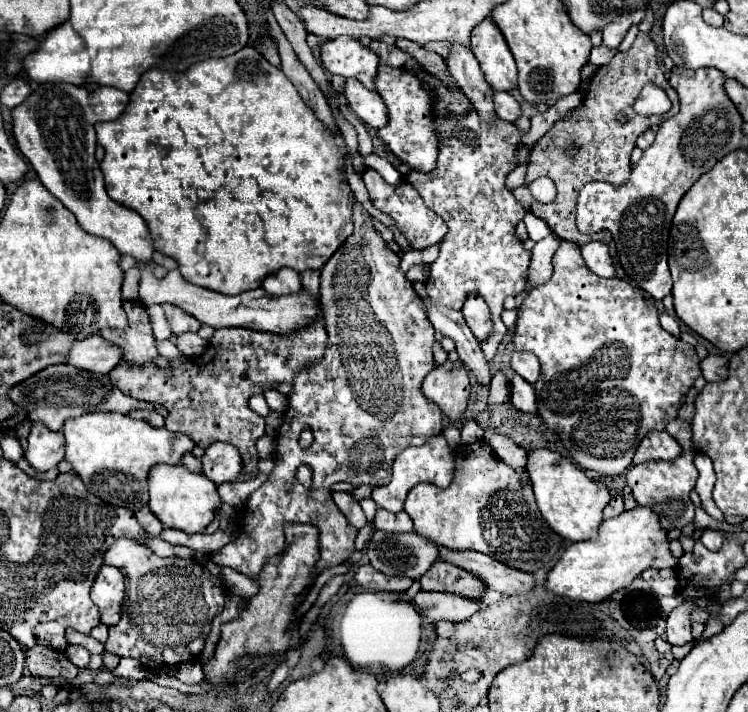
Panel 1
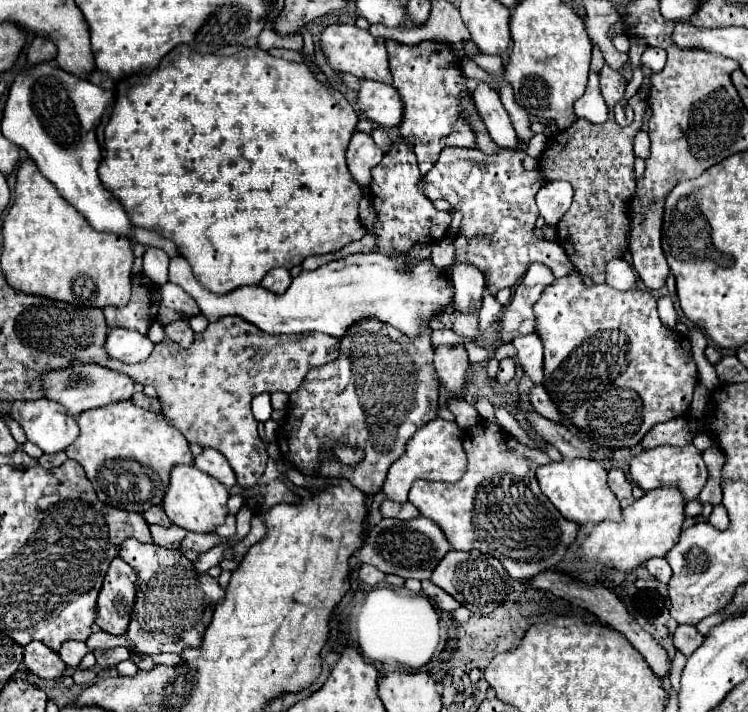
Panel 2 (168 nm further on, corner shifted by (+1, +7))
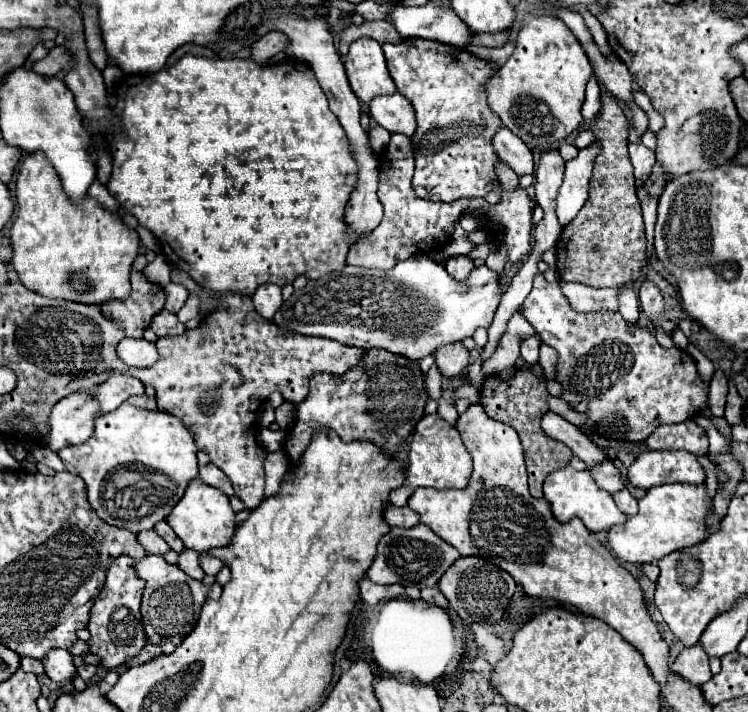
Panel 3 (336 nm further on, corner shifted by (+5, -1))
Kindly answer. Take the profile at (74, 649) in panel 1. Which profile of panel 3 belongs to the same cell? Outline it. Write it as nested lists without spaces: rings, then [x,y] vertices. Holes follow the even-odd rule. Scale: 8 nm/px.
[[[49,650],[47,652],[47,658],[41,660],[43,666],[45,666],[45,674],[55,680],[55,682],[61,682],[61,680],[71,680],[75,676],[75,666],[73,666],[73,656],[67,652],[67,650]]]

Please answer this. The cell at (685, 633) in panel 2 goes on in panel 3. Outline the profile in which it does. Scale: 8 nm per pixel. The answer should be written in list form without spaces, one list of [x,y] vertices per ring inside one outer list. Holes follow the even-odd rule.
[[[699,644],[683,648],[683,652],[675,658],[671,670],[693,686],[703,686],[713,676],[709,672],[709,656]]]

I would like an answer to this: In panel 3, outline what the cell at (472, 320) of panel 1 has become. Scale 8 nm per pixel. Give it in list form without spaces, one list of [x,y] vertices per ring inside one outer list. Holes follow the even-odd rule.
[[[453,256],[445,262],[445,270],[453,276],[453,278],[461,278],[465,280],[469,276],[469,272],[473,270],[473,260],[467,256]]]

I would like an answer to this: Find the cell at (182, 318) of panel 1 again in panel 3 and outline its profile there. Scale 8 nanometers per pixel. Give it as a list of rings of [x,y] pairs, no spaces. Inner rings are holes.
[[[167,284],[165,294],[167,294],[167,302],[165,302],[167,312],[177,312],[185,304],[185,300],[189,296],[187,288],[181,286],[181,284]]]

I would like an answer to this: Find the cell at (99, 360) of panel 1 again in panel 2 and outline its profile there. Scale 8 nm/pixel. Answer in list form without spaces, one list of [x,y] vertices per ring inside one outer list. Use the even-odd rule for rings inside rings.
[[[111,328],[103,346],[109,358],[115,358],[119,362],[141,362],[155,348],[155,344],[147,336],[125,328]]]

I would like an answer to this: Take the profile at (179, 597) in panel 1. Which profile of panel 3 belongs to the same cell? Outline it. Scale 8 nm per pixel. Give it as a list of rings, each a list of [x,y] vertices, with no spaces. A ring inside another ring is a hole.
[[[145,556],[135,566],[135,570],[139,578],[147,582],[141,604],[143,628],[147,632],[147,640],[151,644],[161,646],[163,654],[171,654],[181,644],[181,640],[195,628],[201,614],[201,606],[207,600],[209,588],[203,582],[187,576],[175,564],[167,564],[163,556]]]

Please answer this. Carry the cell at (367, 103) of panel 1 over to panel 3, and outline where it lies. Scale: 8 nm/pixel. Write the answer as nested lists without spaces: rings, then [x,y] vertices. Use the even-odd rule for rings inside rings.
[[[397,94],[391,96],[377,96],[371,100],[369,104],[371,110],[371,118],[375,118],[375,122],[379,126],[383,126],[385,130],[399,132],[405,136],[413,136],[415,134],[415,110],[411,106],[411,102]]]

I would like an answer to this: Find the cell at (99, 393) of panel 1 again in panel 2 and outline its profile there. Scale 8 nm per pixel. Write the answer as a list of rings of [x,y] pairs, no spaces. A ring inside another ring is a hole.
[[[75,364],[69,368],[49,370],[41,376],[41,384],[43,384],[45,398],[65,406],[67,414],[71,416],[79,416],[83,410],[107,406],[107,404],[121,402],[121,400],[131,400],[131,396],[139,390],[139,386],[129,376],[113,372],[99,364]]]

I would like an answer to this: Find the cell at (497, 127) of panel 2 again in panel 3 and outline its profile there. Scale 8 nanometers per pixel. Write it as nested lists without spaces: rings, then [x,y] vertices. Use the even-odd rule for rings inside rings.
[[[501,128],[495,138],[493,138],[493,146],[499,154],[499,158],[515,170],[517,176],[525,176],[525,174],[533,174],[535,172],[535,162],[533,162],[533,152],[527,148],[527,144],[517,138],[509,128]]]

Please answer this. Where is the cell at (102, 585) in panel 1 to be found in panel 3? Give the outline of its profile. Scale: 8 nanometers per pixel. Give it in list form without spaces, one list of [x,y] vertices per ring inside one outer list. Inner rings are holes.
[[[127,556],[113,558],[105,586],[95,600],[95,606],[91,610],[91,618],[87,624],[87,630],[91,632],[91,638],[87,642],[89,652],[99,658],[99,664],[103,668],[117,668],[125,666],[125,662],[133,656],[137,656],[143,646],[147,644],[147,638],[143,634],[143,622],[139,614],[141,596],[143,596],[145,582],[135,574],[135,560]]]

